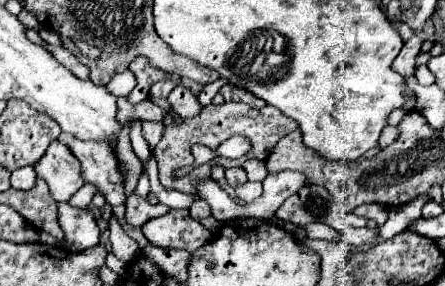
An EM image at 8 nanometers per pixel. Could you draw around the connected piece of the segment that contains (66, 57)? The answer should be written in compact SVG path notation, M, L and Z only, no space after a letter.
M46 44L44 48L46 48L62 66L66 66L74 76L78 76L78 78L82 78L82 80L88 80L90 68L84 66L84 64L80 64L80 60L74 56L74 52L66 50L64 46L50 46L50 44Z

